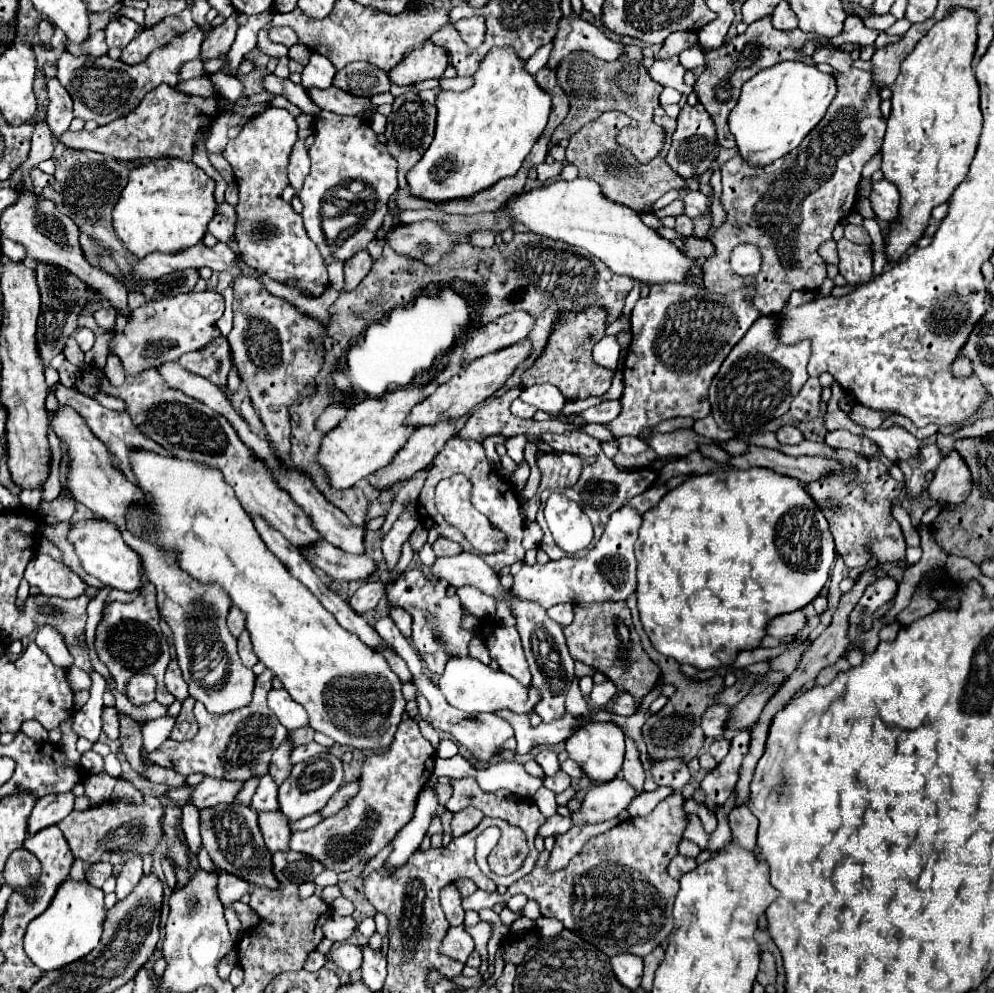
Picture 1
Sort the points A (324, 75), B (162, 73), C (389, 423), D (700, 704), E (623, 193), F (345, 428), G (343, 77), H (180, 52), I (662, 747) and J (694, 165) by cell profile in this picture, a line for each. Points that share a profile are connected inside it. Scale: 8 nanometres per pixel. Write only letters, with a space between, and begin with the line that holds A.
A
B H
C F
D I
E
G
J

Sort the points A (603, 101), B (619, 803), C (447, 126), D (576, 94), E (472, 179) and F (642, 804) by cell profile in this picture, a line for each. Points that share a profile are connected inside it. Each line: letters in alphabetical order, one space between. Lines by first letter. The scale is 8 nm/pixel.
A D
B
C E
F

